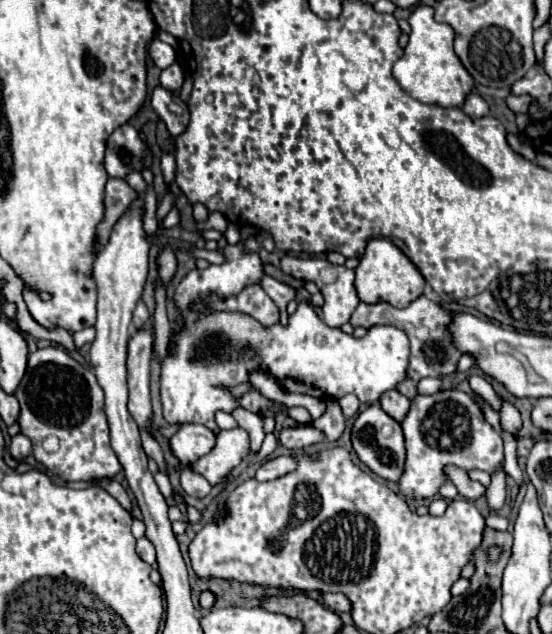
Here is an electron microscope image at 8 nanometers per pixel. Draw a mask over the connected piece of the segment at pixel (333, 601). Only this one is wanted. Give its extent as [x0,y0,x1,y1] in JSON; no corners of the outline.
[324,594,352,612]

